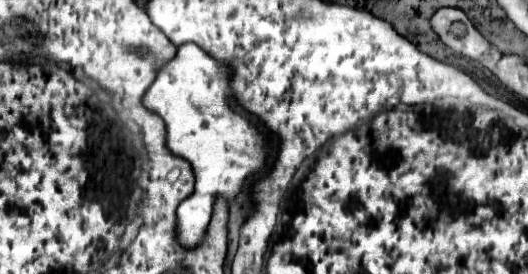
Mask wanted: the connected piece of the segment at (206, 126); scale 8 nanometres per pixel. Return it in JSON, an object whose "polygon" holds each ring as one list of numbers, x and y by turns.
{"polygon":[[185,44,177,50,177,56,159,70,155,84,143,96,145,108,149,108,151,112,157,112,167,124,169,150,175,156,189,160,193,166,193,172,195,172,195,192,187,200,183,200,181,206,177,208,177,236,185,248,193,248,203,240,209,220,211,220,215,198,225,196,231,202,237,196,237,192,241,190,243,182,249,176,255,176,257,172,261,172,267,152,269,152,265,146,265,138,257,132,257,128,253,128,243,116,235,114,229,108,229,104,227,104,229,94,231,94,229,68,219,64,215,58,207,56,207,52,203,52,199,46]]}

